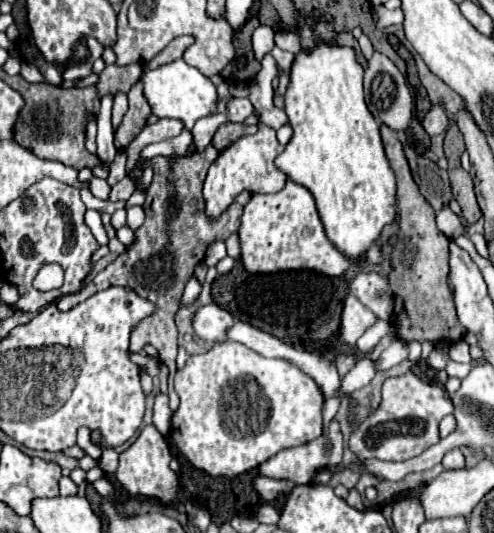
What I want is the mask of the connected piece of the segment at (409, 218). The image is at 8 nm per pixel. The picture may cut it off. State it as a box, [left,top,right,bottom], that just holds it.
[380,127,466,345]

